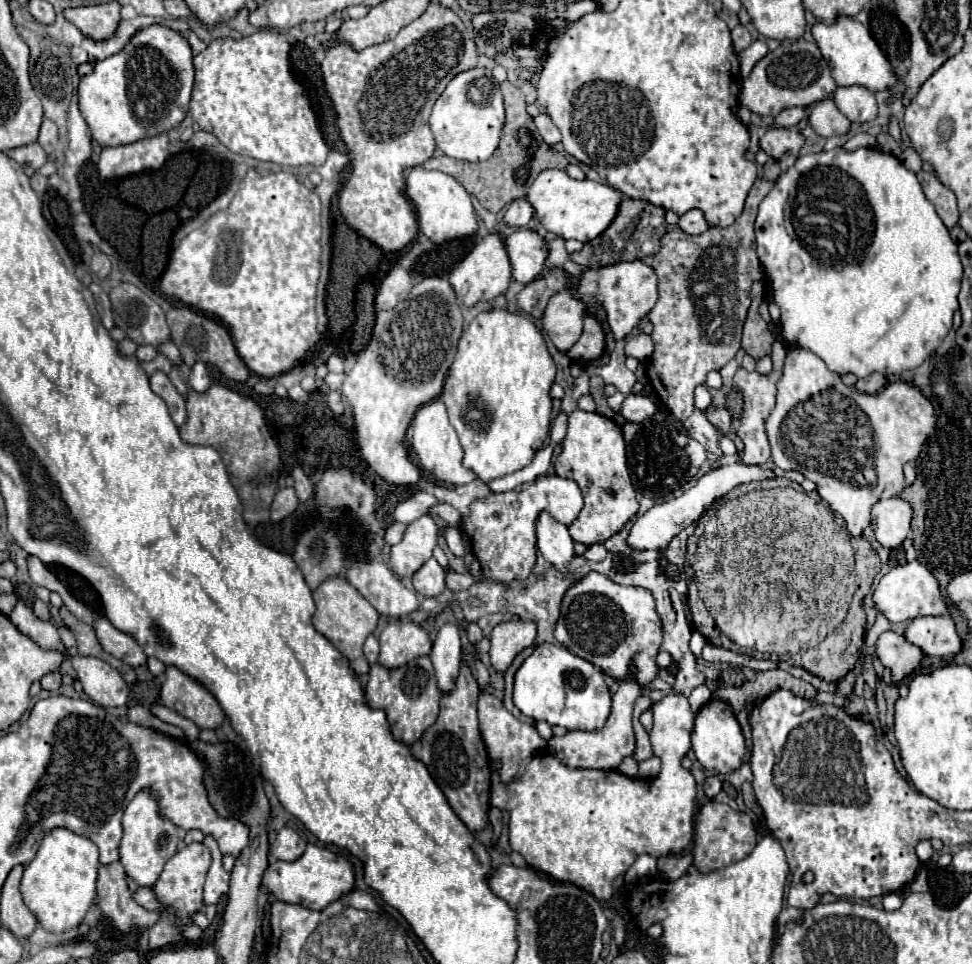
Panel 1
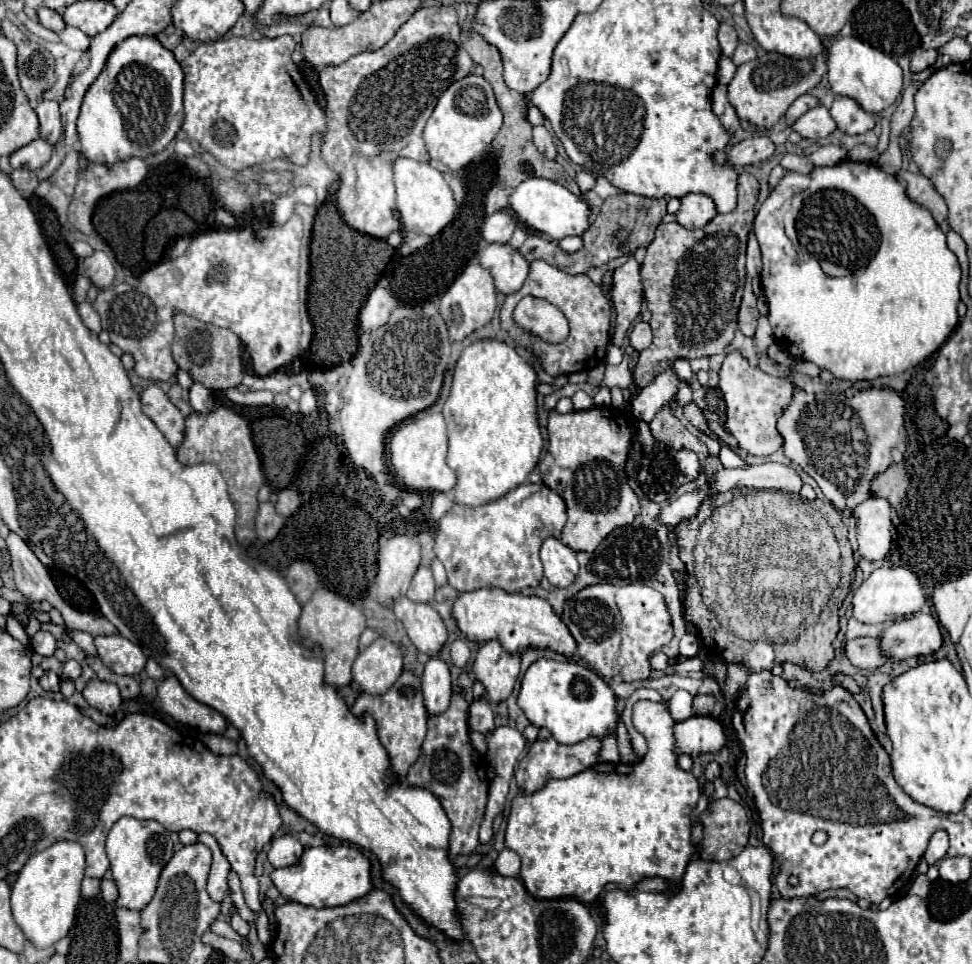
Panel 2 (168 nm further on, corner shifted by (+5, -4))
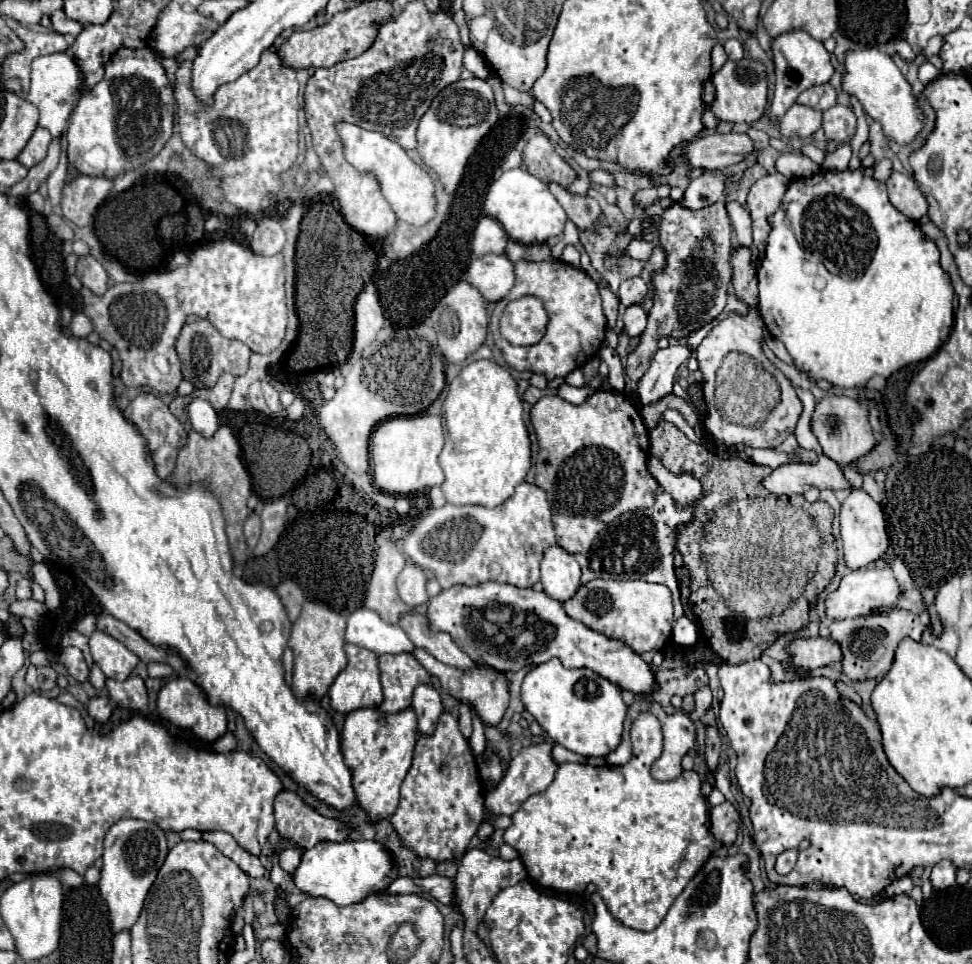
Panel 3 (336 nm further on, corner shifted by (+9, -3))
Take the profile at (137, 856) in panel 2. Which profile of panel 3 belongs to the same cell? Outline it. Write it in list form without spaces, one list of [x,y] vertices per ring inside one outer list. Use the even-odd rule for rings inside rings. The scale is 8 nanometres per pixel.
[[[121,818],[109,828],[103,844],[105,844],[105,852],[103,852],[103,870],[101,870],[99,890],[109,906],[111,926],[115,932],[119,932],[119,930],[131,928],[139,918],[145,896],[151,884],[155,882],[157,872],[167,856],[167,836],[153,822]]]

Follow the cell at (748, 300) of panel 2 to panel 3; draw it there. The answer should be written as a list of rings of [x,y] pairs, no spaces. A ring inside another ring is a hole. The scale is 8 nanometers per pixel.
[[[737,248],[733,252],[731,266],[733,266],[735,296],[741,302],[745,302],[749,308],[757,308],[759,306],[757,276],[755,276],[755,268],[751,266],[751,252],[749,252],[749,248]]]

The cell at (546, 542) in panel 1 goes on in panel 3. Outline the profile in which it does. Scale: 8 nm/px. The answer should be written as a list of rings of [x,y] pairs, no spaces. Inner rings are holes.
[[[561,546],[545,550],[541,560],[541,582],[551,598],[559,602],[569,600],[579,588],[579,578],[581,568],[573,554],[565,552]]]

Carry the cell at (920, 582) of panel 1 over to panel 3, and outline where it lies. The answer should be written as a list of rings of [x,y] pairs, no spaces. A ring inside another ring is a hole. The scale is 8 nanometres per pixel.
[[[871,568],[871,570],[853,570],[847,574],[839,588],[829,594],[827,598],[827,616],[833,620],[845,620],[845,618],[857,618],[865,614],[883,614],[891,608],[895,608],[897,600],[901,596],[901,588],[893,578],[891,568]]]

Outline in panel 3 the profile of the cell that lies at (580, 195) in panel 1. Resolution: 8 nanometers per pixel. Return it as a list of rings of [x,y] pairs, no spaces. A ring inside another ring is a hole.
[[[523,168],[509,170],[499,180],[495,180],[489,186],[483,208],[485,208],[485,214],[489,214],[501,222],[501,226],[505,228],[509,238],[513,238],[517,242],[525,242],[525,244],[537,244],[537,242],[545,242],[553,236],[559,236],[567,222],[565,210],[561,208],[557,198],[553,198],[547,184]]]

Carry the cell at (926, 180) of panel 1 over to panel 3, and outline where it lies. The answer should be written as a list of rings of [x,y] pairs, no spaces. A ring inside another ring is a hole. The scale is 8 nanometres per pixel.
[[[893,172],[887,180],[887,192],[891,204],[911,220],[921,220],[929,210],[923,192],[919,190],[915,178],[909,174]]]

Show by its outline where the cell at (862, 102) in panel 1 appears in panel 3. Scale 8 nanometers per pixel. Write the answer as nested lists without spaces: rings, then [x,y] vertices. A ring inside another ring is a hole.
[[[835,104],[823,112],[825,136],[835,144],[851,140],[855,134],[855,128],[857,128],[857,118],[849,106]]]

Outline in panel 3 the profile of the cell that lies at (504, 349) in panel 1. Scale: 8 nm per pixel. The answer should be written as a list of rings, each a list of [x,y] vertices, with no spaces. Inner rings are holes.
[[[479,360],[463,366],[459,376],[449,384],[447,400],[443,404],[445,418],[445,446],[439,454],[439,464],[445,472],[445,482],[441,486],[449,504],[479,504],[479,506],[499,506],[509,496],[513,496],[515,486],[525,480],[531,468],[531,440],[529,430],[523,420],[523,400],[519,396],[519,384],[511,372],[493,362]]]

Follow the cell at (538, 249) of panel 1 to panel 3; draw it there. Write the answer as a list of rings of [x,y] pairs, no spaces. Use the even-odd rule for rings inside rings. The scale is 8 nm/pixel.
[[[485,254],[475,258],[467,270],[467,282],[479,288],[487,302],[497,302],[515,284],[513,262],[505,254]]]

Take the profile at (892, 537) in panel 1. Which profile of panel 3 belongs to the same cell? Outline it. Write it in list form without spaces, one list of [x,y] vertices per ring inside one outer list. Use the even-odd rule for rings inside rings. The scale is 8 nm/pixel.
[[[853,490],[847,500],[841,506],[841,538],[843,538],[843,552],[845,552],[845,562],[851,570],[869,566],[871,562],[879,560],[889,546],[889,536],[887,536],[887,526],[885,526],[885,516],[881,512],[881,506],[865,492],[865,490]]]

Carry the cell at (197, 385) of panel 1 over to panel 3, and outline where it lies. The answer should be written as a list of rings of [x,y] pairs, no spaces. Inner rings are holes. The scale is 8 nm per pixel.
[[[195,398],[189,404],[189,420],[193,424],[193,430],[197,430],[203,436],[213,436],[219,428],[219,418],[217,412],[213,410],[213,406],[207,400]]]

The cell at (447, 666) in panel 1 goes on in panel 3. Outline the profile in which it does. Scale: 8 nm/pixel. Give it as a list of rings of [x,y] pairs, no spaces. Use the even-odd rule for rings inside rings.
[[[419,684],[413,692],[413,710],[419,718],[419,732],[433,734],[435,724],[443,712],[439,690],[433,684]]]

